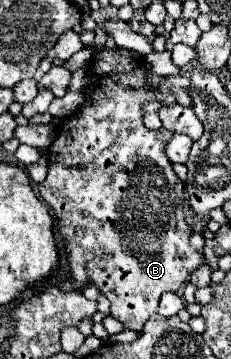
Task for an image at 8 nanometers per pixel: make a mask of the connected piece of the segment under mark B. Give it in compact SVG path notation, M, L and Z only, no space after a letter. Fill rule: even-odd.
M103 48L101 60L91 62L89 68L99 68L93 74L95 100L85 90L87 102L61 122L57 138L49 146L47 178L37 184L37 188L39 196L55 214L65 240L71 284L77 290L95 284L99 292L109 298L111 316L117 318L125 330L141 334L143 324L157 312L161 294L177 292L203 262L203 256L189 244L193 228L185 216L185 186L165 156L165 144L173 132L165 128L149 130L143 124L141 104L153 100L153 92L145 88L147 68L137 58L137 52L111 52Z

